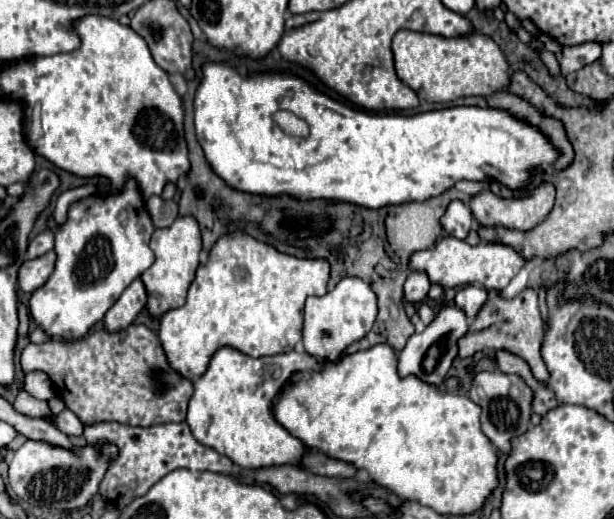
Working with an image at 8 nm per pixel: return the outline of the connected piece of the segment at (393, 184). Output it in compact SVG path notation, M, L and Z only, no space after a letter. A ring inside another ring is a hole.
M205 63L203 65L203 81L197 87L195 93L195 131L197 131L197 141L201 143L205 157L213 171L231 187L247 193L257 193L257 195L279 195L279 193L289 193L301 199L333 199L333 201L349 201L367 209L379 209L381 205L399 205L405 201L425 201L431 197L437 197L451 189L457 181L499 181L509 189L521 189L535 181L537 175L547 173L559 159L559 149L553 147L551 137L547 137L541 127L531 125L527 119L517 117L505 109L489 109L489 107L449 107L449 109L439 109L439 111L427 111L427 113L415 113L415 115L377 115L377 113L367 113L359 109L351 109L319 91L309 87L303 79L291 77L291 75L281 75L281 73L269 73L269 75L253 75L253 77L243 77L237 71L233 71L227 63ZM277 111L293 111L297 117L305 119L309 125L309 135L307 137L289 137L285 135L273 121L273 115Z

